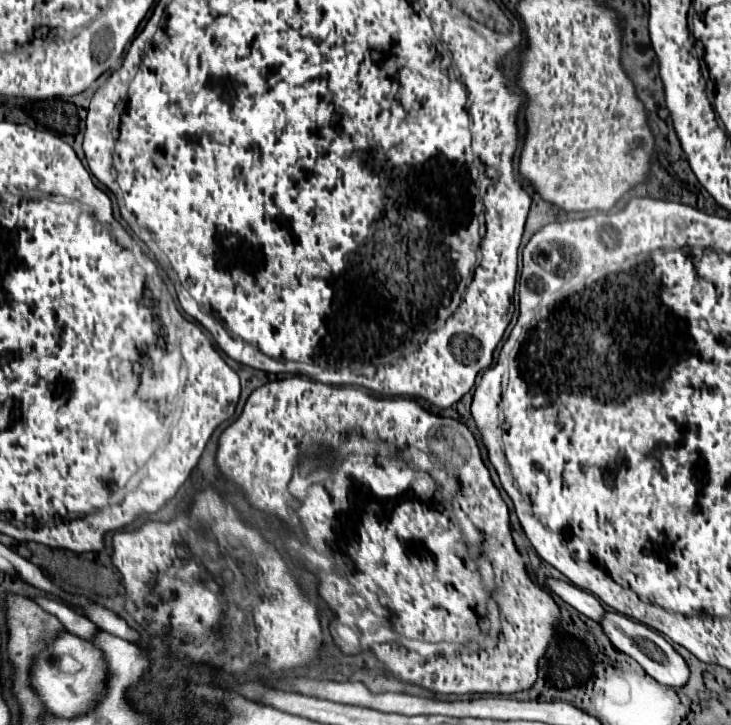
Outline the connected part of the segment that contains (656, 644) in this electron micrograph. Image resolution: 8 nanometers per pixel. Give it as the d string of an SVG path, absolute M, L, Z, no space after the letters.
M607 611L603 615L603 619L599 621L603 633L609 637L611 645L615 645L615 649L623 651L625 655L633 657L655 681L659 681L661 685L669 685L669 687L681 687L687 683L689 679L689 669L687 669L687 663L683 661L683 657L671 647L671 643L657 631L645 627L643 623L639 621L633 621L625 615L619 615L619 613L613 613L613 611Z

